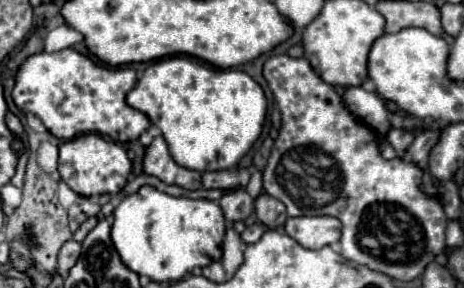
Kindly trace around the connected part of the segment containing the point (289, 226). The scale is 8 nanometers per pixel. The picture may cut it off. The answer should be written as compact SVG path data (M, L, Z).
M297 216L287 218L285 232L303 248L319 250L339 242L341 222L335 216Z

